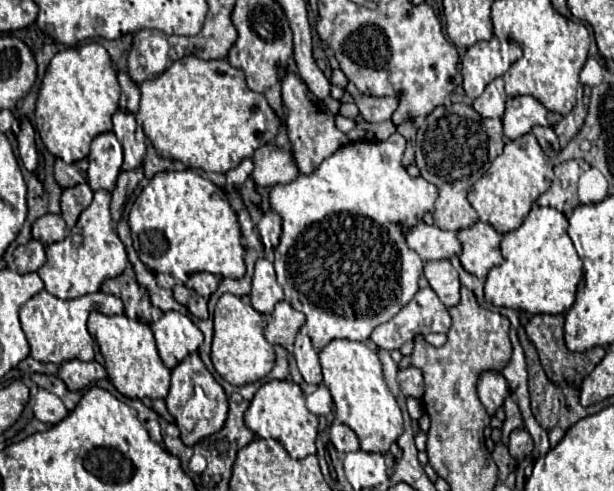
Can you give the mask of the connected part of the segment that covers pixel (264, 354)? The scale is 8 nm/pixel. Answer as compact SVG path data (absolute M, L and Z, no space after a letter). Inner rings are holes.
M225 293L215 305L215 335L211 345L211 361L217 373L231 385L249 385L263 379L275 365L275 351L263 337L263 315L257 313L241 297Z

